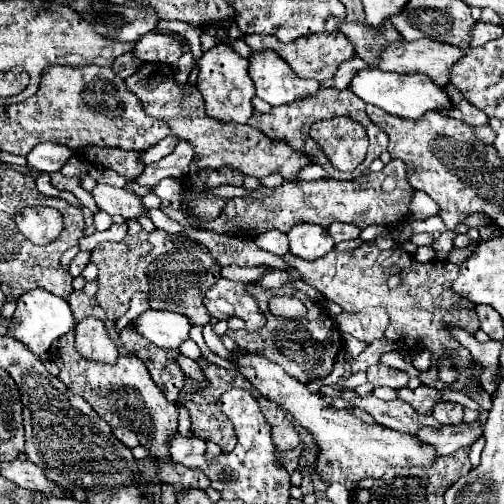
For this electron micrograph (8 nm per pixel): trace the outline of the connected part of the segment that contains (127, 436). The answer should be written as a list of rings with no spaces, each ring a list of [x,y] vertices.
[[[118,428],[118,430],[114,430],[114,436],[122,442],[122,444],[126,444],[130,450],[134,450],[140,442],[138,442],[138,436],[132,432],[132,430],[128,430],[128,428]]]

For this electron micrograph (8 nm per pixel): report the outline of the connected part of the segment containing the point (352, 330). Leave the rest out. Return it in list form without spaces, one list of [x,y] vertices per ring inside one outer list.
[[[366,308],[356,314],[342,312],[338,316],[332,316],[332,320],[336,322],[340,332],[348,332],[348,334],[356,336],[358,340],[370,344],[370,342],[382,338],[386,324],[388,324],[388,314],[382,308]]]

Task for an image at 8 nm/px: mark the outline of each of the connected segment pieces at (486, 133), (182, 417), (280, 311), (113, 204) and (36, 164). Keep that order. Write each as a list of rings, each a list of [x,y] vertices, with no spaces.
[[[478,126],[478,128],[474,128],[474,136],[482,144],[492,144],[494,138],[496,138],[496,134],[494,134],[494,130],[490,130],[490,126]]]
[[[178,406],[178,430],[182,434],[190,434],[190,414],[188,414],[188,408],[186,406]]]
[[[274,296],[270,300],[270,310],[276,316],[286,316],[286,318],[300,318],[306,314],[304,304],[296,296]]]
[[[96,184],[96,188],[90,192],[96,200],[98,208],[108,214],[120,214],[124,220],[138,218],[146,214],[146,210],[140,204],[140,198],[124,188],[112,188],[108,184]]]
[[[52,142],[46,144],[38,144],[28,156],[28,168],[32,172],[56,172],[60,170],[66,160],[72,156],[74,152],[68,150],[68,146],[58,146]]]

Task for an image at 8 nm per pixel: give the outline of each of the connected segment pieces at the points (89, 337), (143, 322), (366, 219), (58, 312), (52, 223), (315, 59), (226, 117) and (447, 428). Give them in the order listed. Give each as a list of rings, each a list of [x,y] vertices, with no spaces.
[[[84,318],[76,326],[76,350],[82,358],[98,362],[116,362],[118,350],[114,340],[108,336],[108,330],[98,318]]]
[[[146,310],[134,320],[138,334],[148,338],[152,344],[162,348],[178,348],[190,338],[190,320],[176,312],[166,310]]]
[[[398,160],[386,164],[380,172],[370,172],[368,176],[360,176],[354,180],[312,180],[312,182],[284,182],[276,188],[260,186],[252,190],[252,194],[244,198],[226,200],[224,210],[212,222],[204,222],[192,214],[198,228],[212,230],[218,234],[230,234],[240,238],[254,238],[266,230],[282,230],[290,232],[292,226],[308,222],[328,228],[330,222],[352,222],[358,228],[366,228],[368,224],[396,224],[406,218],[408,202],[412,198],[414,188],[406,180],[406,166]]]
[[[34,288],[24,292],[16,302],[16,312],[12,316],[12,322],[8,326],[8,332],[12,338],[20,340],[30,352],[34,352],[38,358],[44,358],[50,344],[60,338],[62,334],[74,330],[74,314],[66,300],[54,296],[52,292],[44,288]]]
[[[26,206],[14,214],[16,228],[36,246],[54,242],[64,230],[62,212],[50,206]]]
[[[338,32],[338,34],[312,34],[312,36],[306,36],[306,38],[298,38],[290,44],[282,44],[274,36],[258,36],[258,34],[254,34],[254,36],[244,34],[242,40],[250,46],[252,52],[274,50],[292,68],[292,72],[298,78],[314,78],[318,82],[324,82],[324,80],[332,78],[336,74],[340,62],[348,60],[354,54],[354,48],[352,48],[350,40],[342,32]]]
[[[218,44],[202,54],[198,60],[198,90],[206,104],[206,114],[220,122],[246,124],[254,114],[252,98],[254,98],[254,82],[248,76],[248,60],[236,54],[232,48]]]
[[[474,422],[474,424],[442,424],[440,428],[422,426],[416,434],[416,438],[422,444],[432,446],[436,450],[436,454],[440,454],[440,456],[452,454],[462,446],[470,446],[478,436],[482,436],[480,422]]]

